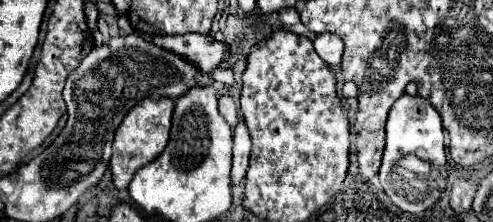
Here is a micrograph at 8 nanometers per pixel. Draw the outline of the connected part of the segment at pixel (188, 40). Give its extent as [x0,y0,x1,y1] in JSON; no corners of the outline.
[152,33,228,73]

